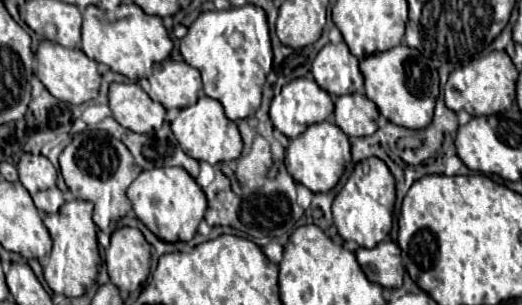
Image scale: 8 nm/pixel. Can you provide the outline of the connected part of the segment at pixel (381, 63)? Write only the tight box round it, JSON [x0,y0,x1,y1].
[359,44,439,130]

